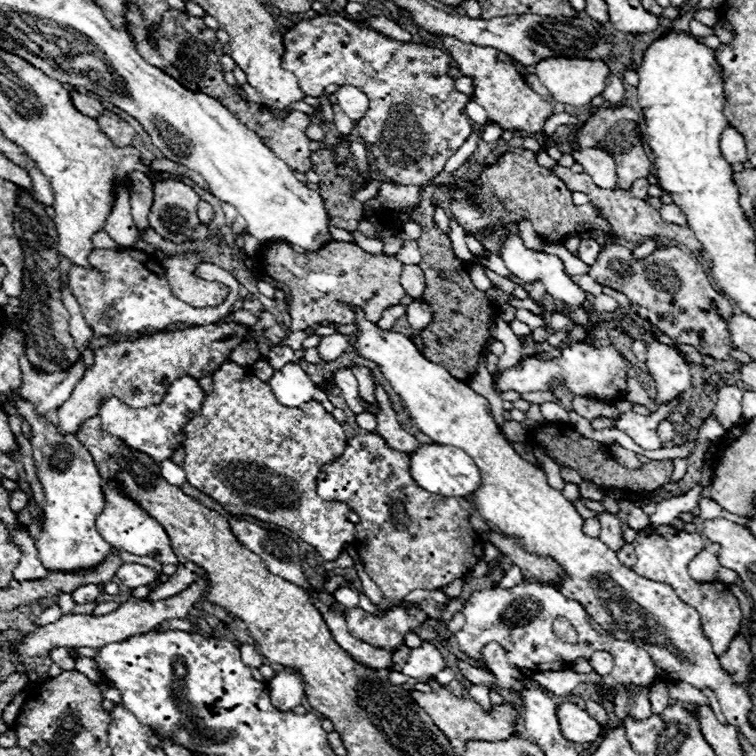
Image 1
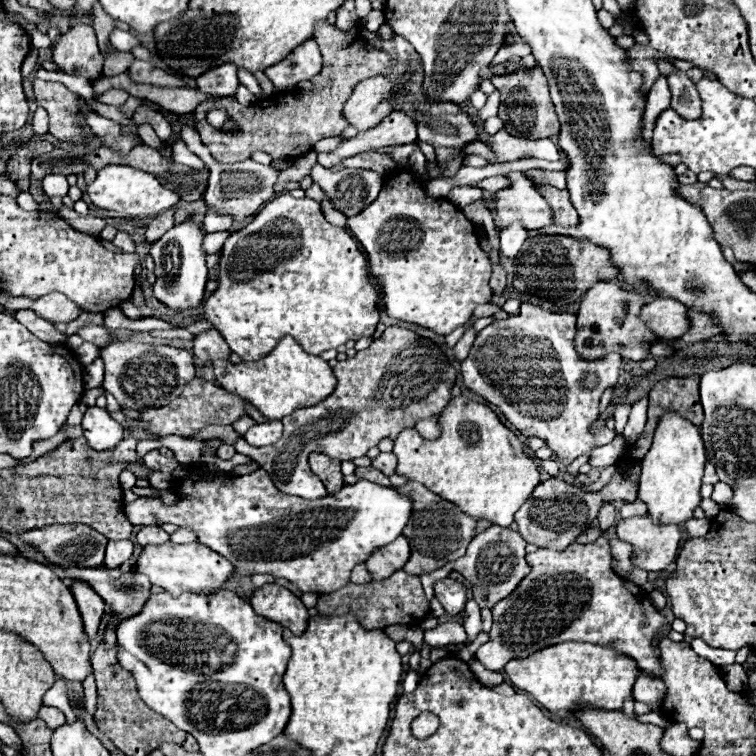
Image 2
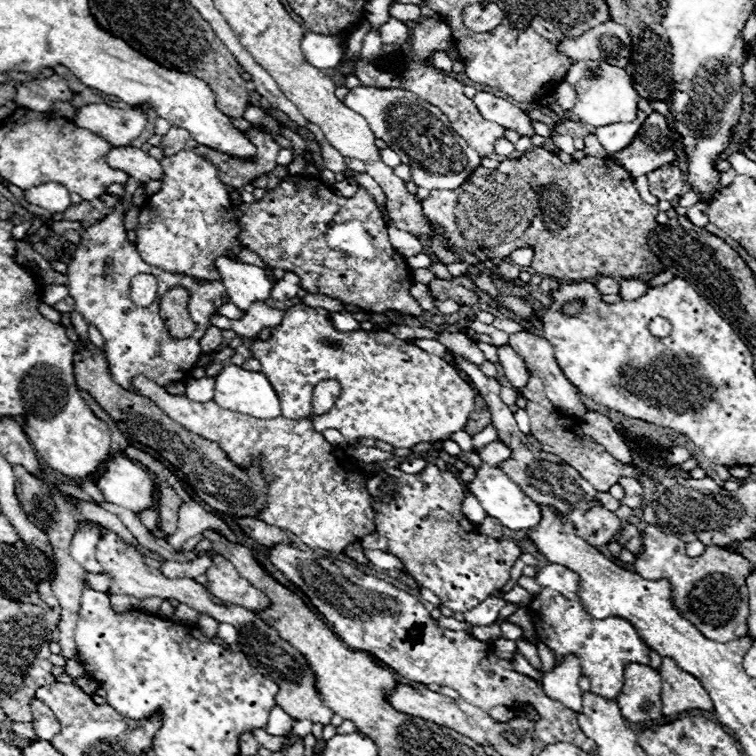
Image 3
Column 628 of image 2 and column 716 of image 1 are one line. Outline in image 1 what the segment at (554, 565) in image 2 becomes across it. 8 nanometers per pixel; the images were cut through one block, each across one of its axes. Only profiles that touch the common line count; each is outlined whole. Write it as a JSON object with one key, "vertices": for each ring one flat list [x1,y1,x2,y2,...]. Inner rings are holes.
{"vertices":[[648,526,646,530,638,532,634,540,634,550,636,550,636,564,632,566,632,570,638,572,640,576,646,576,646,580,658,580,670,584,674,592,678,592,680,600,690,604,700,614,702,632,706,632,706,638,710,640,714,654,716,656,724,654,728,650,728,644,734,640,734,636,740,630,742,610,738,606,738,600,722,582,694,582,690,578,688,562,700,550,704,550,702,536,698,532,688,534,672,526]]}

